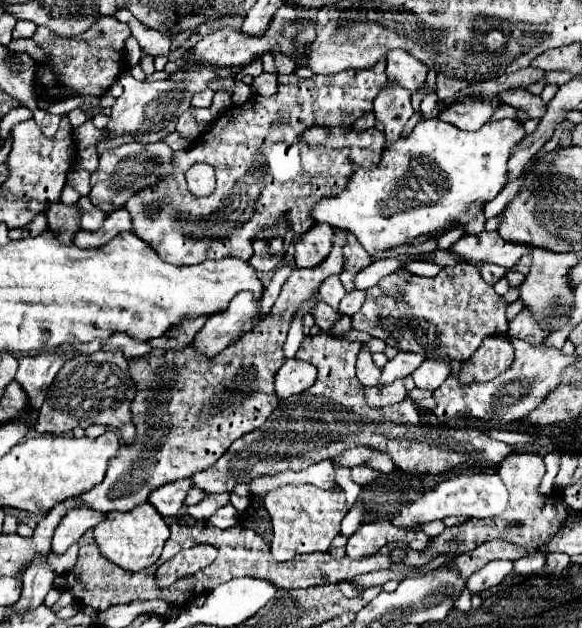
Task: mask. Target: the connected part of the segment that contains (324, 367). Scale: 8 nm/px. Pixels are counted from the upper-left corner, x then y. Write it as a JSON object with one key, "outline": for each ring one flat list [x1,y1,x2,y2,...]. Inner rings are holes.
{"outline":[[325,332,305,336,297,358,317,368,315,384,303,394,279,402,275,412,259,430,235,440,221,460,195,474,191,478,193,486,205,494,231,494,235,484,285,470,297,472,331,458,341,452,341,448,353,446,375,446,377,452,389,454,399,470,429,474,451,472,457,466,497,468,515,452,515,446,497,442,479,430,423,426,419,424,419,412,411,400,403,400,399,408,369,408,363,396,365,388,355,378,355,360,359,350,361,342,345,342]]}

